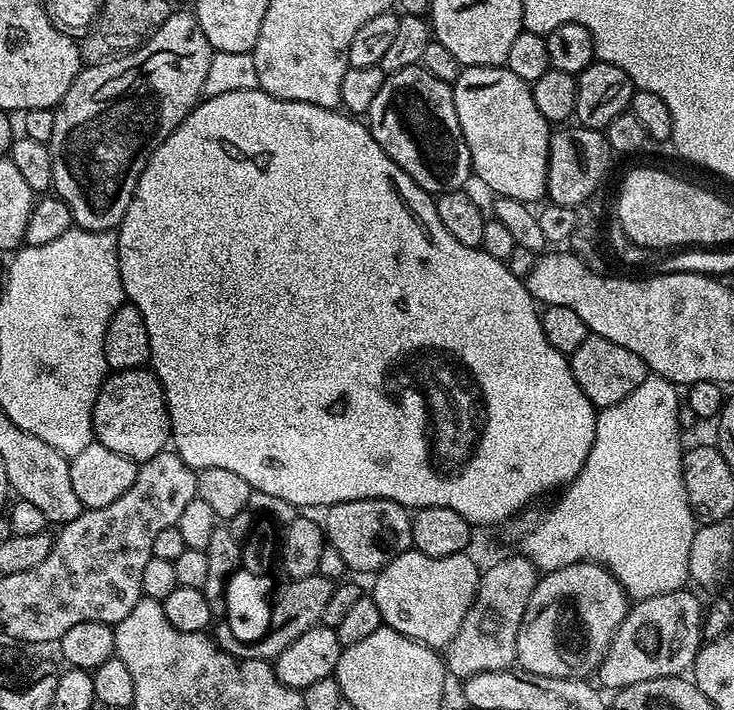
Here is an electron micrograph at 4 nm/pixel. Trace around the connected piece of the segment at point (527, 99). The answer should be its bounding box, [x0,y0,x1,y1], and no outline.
[452,66,550,206]

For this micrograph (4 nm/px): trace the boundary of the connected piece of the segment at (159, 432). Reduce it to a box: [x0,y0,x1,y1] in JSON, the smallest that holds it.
[92,367,170,462]

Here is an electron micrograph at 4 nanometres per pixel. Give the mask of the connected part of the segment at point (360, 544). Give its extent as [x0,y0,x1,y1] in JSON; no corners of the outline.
[322,500,412,574]

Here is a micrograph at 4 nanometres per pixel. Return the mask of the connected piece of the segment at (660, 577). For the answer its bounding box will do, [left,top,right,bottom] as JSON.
[519,375,698,601]

